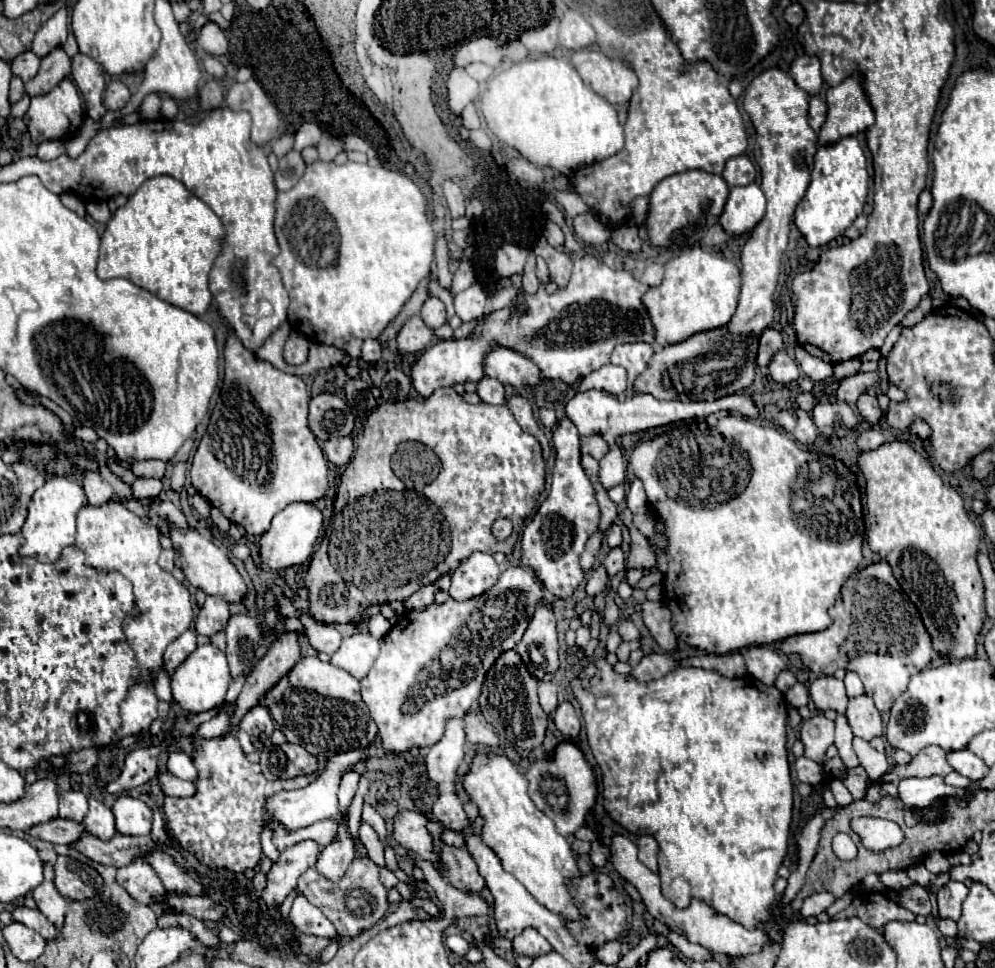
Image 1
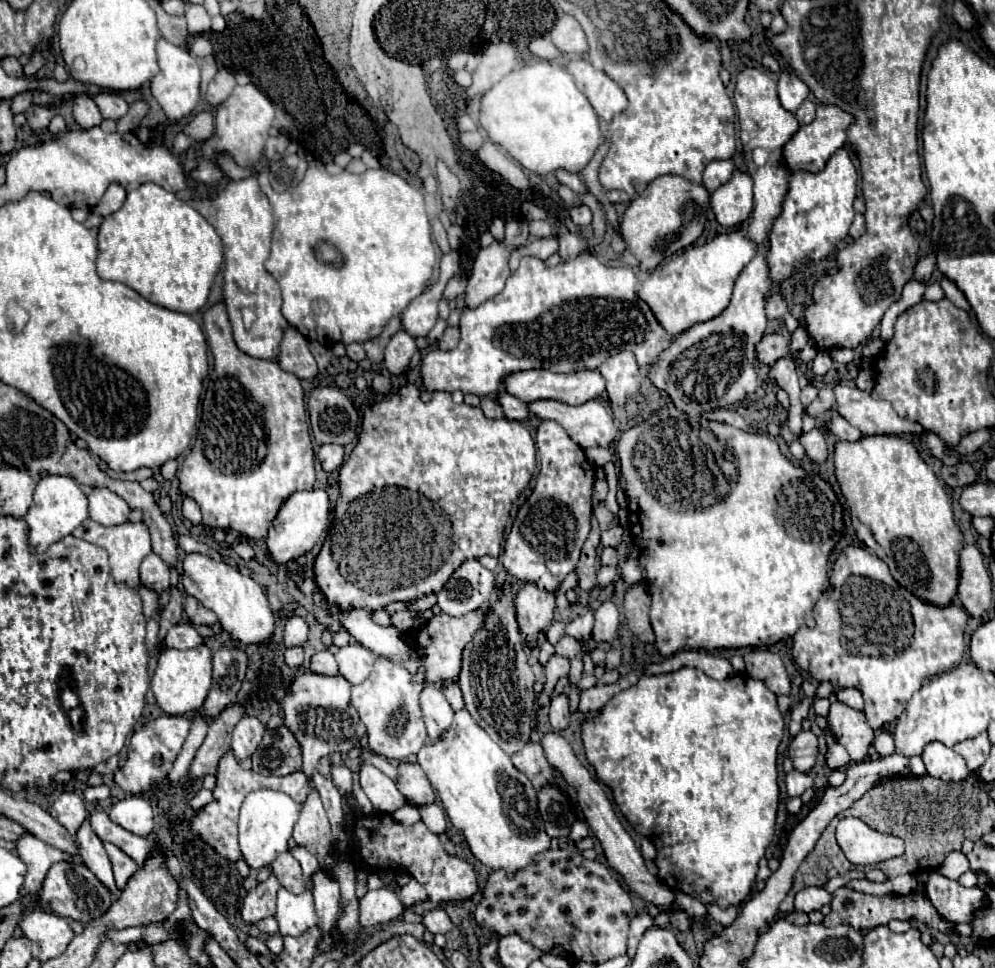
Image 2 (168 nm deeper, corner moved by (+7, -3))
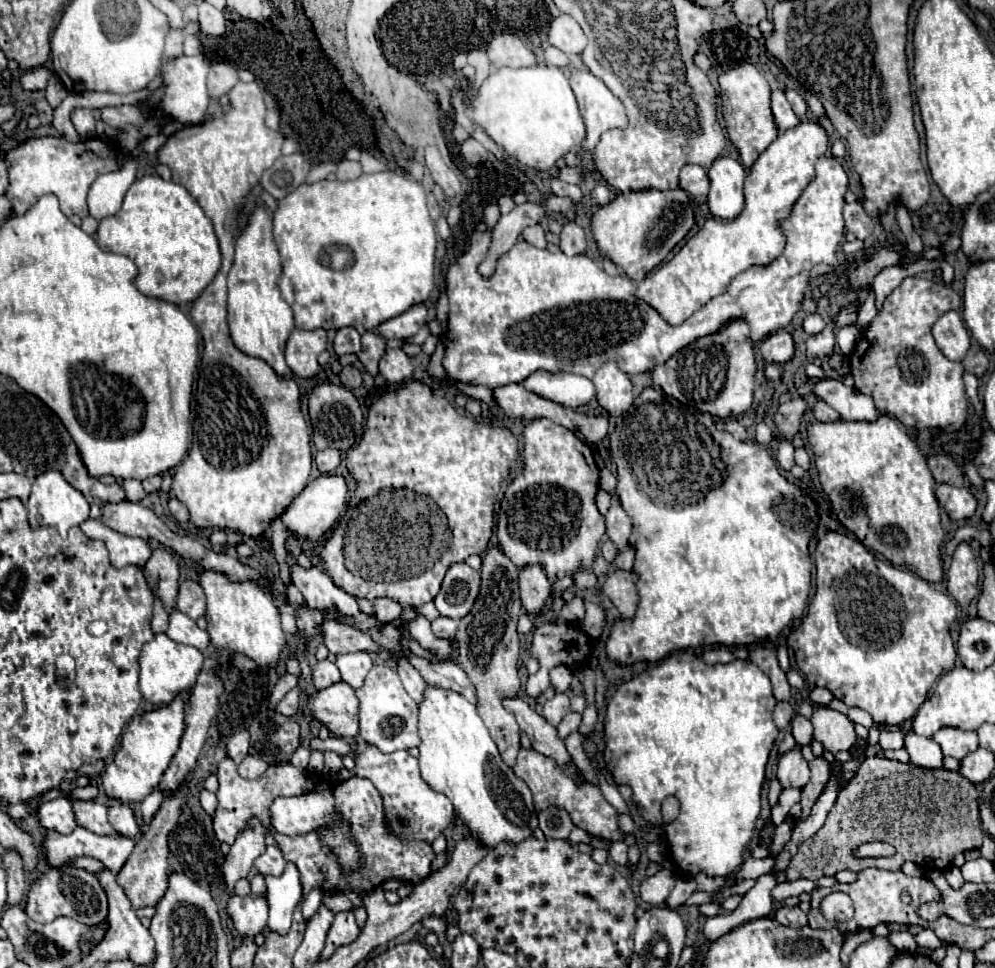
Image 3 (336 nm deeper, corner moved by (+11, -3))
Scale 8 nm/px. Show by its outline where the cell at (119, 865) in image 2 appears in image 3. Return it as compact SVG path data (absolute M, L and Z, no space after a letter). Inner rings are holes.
M81 826L71 834L49 832L45 838L45 856L51 866L69 864L77 856L91 856L101 860L113 874L119 874L127 862L135 842L125 836L99 836Z

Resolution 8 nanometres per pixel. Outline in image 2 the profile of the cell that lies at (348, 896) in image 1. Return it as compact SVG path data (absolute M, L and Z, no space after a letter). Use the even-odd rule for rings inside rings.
M281 852L279 858L275 858L275 862L271 862L269 870L271 870L271 874L273 874L275 878L279 878L281 886L287 888L287 890L293 892L293 894L303 892L303 886L309 888L307 880L303 878L301 866L299 866L299 862L291 856L291 852Z

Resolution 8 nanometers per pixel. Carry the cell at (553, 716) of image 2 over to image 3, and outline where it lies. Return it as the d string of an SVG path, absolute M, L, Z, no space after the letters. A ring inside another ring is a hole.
M557 692L551 700L547 700L543 704L543 718L551 724L551 726L559 726L559 722L563 720L563 716L569 712L569 696Z

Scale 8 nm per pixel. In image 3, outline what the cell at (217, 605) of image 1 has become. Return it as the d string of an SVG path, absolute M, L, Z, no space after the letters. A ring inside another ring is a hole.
M187 580L179 586L177 610L187 614L191 620L197 620L205 614L205 594L195 580Z

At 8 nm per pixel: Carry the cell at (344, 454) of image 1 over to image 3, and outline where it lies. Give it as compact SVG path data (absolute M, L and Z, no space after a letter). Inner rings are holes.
M327 448L327 450L317 452L315 464L317 464L317 468L319 468L321 474L331 474L339 466L339 450Z

